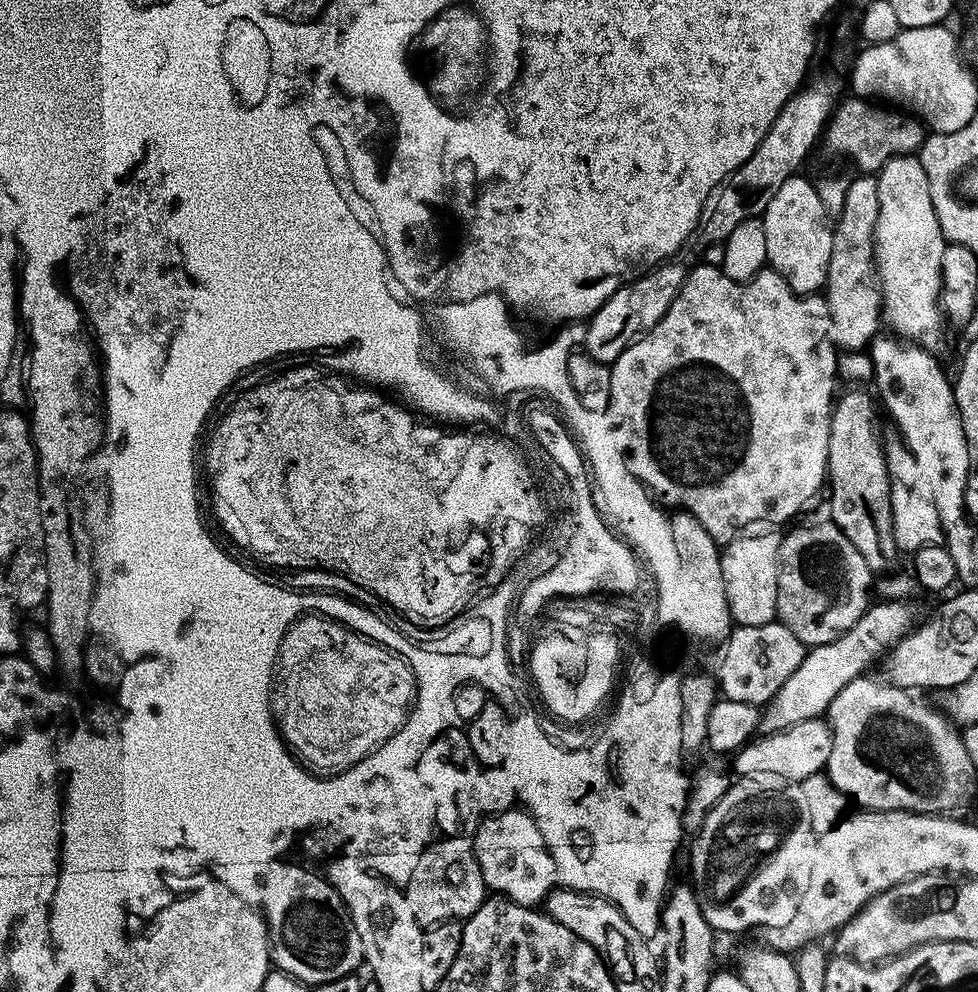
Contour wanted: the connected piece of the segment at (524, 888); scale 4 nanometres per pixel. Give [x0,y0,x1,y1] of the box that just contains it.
[471,810,558,906]

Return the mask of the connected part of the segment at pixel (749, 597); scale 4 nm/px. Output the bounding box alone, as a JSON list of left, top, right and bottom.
[720,532,781,629]

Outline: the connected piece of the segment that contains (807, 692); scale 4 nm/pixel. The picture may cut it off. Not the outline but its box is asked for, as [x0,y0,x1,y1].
[770,600,921,728]

